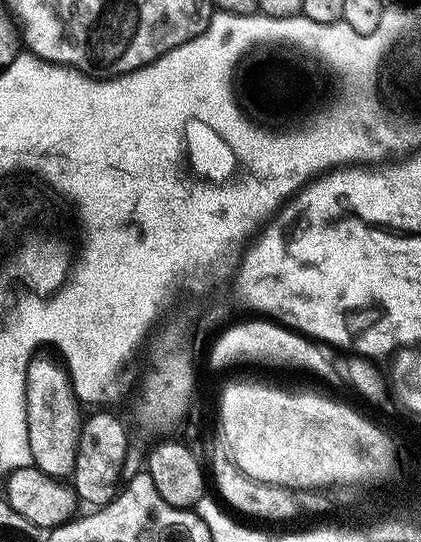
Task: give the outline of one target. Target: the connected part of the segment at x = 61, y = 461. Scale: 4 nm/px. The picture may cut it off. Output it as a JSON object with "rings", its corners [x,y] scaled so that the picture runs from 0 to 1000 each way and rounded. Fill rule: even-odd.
{"rings":[[[81,653],[62,679],[64,812],[74,854],[133,884],[169,880],[190,806],[190,742],[181,736],[159,677],[119,657]],[[190,751],[190,753],[188,753]]]}

